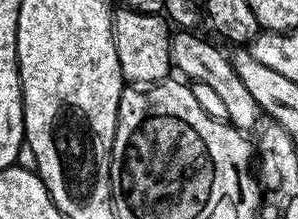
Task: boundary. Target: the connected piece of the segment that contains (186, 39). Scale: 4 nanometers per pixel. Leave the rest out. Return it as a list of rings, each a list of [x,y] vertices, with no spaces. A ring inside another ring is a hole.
[[[177,30],[172,33],[173,68],[181,71],[180,75],[186,81],[211,86],[211,90],[215,90],[217,97],[225,103],[229,115],[228,123],[233,127],[242,130],[256,129],[263,116],[261,107],[257,105],[255,98],[251,98],[247,86],[243,86],[243,82],[239,82],[239,74],[235,74],[232,59],[226,53],[224,56],[215,45],[208,44],[203,37],[193,35],[197,34],[189,30]]]

